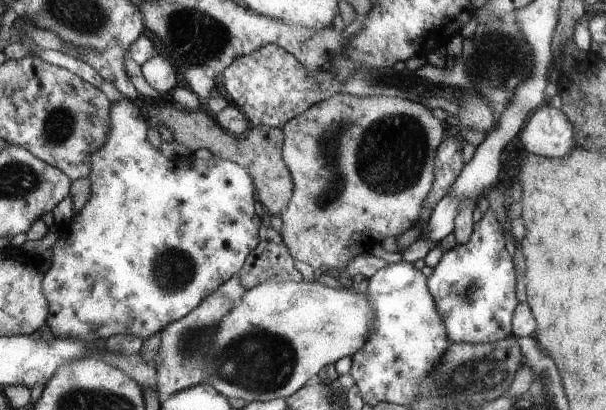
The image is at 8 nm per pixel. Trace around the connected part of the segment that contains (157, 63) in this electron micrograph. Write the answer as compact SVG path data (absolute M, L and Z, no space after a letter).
M156 54L153 58L149 58L145 64L141 64L141 72L147 84L161 94L167 94L169 90L177 87L179 74L175 66L169 62L169 58L160 54Z

